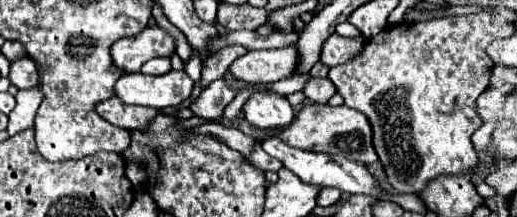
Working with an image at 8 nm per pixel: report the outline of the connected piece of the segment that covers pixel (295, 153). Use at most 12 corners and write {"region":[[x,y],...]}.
{"region":[[261,148],[305,184],[343,194],[377,192],[365,164],[291,148]]}

